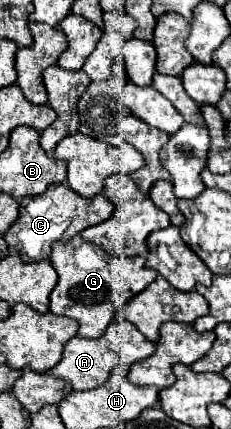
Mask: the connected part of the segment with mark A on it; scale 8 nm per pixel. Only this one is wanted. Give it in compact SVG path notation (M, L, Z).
M117 311L115 319L107 327L107 331L97 339L81 339L73 337L65 343L63 359L57 367L53 367L53 375L69 381L75 391L87 391L103 385L109 377L109 373L117 365L133 365L141 359L147 359L155 351L155 343L151 343L135 325L131 325L121 311Z

